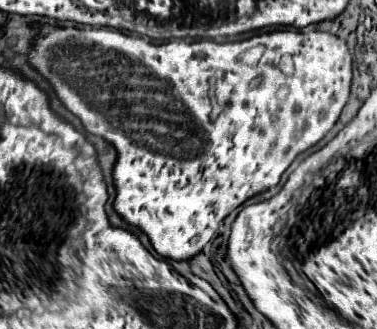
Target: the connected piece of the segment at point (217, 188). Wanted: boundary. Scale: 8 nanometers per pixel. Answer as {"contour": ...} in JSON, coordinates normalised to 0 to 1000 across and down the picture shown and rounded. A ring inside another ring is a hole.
{"contour":[[[103,79],[103,109],[93,122],[93,152],[82,158],[82,195],[135,249],[151,292],[172,316],[178,334],[188,334],[199,353],[215,359],[231,401],[273,413],[284,432],[294,432],[310,462],[310,498],[300,517],[305,565],[310,565],[310,602],[305,602],[305,638],[353,687],[369,687],[401,729],[406,754],[454,790],[501,790],[533,754],[565,723],[581,675],[618,644],[629,626],[639,626],[650,608],[671,602],[687,584],[703,584],[708,571],[729,565],[745,541],[745,529],[767,511],[767,498],[782,486],[788,468],[841,438],[889,377],[899,359],[920,292],[931,267],[931,164],[920,152],[920,134],[873,103],[873,97],[793,97],[793,91],[729,91],[708,103],[671,109],[645,128],[565,128],[565,122],[448,122],[448,128],[406,128],[385,109],[353,109],[353,103],[321,103],[300,85],[135,85],[135,79]],[[698,140],[703,158],[682,188],[682,207],[655,207],[634,195],[634,170],[671,146]],[[660,243],[676,243],[682,261],[660,267]]]}

